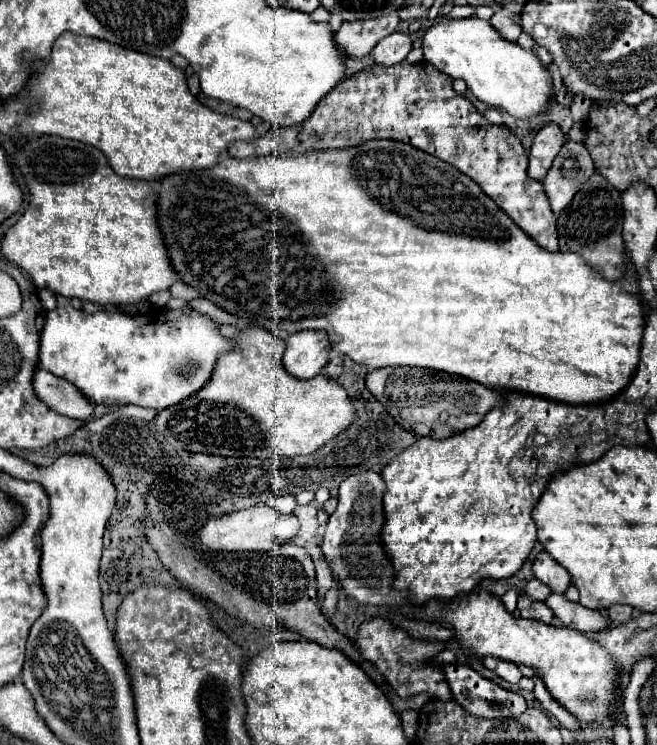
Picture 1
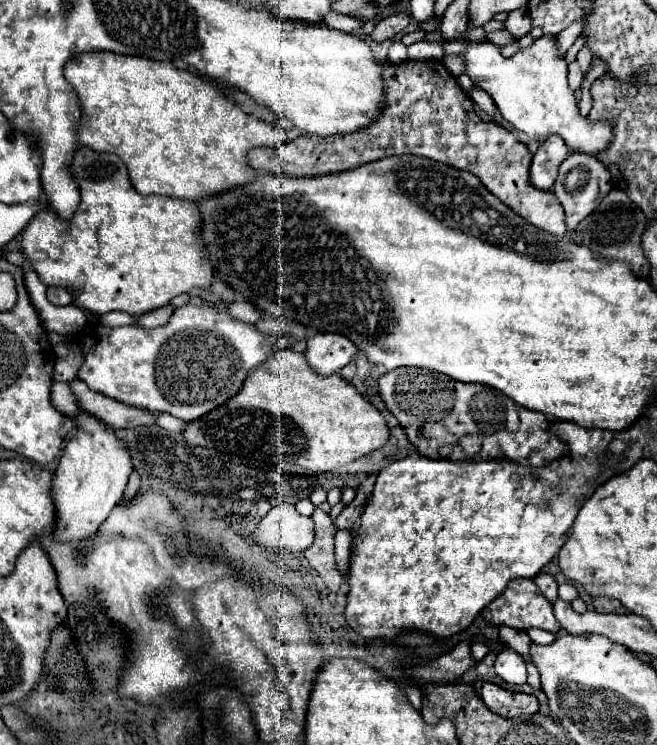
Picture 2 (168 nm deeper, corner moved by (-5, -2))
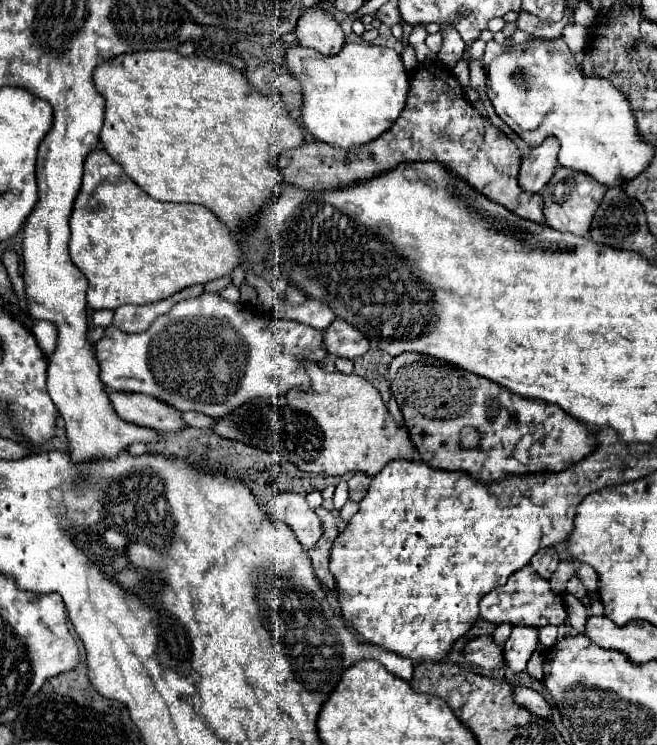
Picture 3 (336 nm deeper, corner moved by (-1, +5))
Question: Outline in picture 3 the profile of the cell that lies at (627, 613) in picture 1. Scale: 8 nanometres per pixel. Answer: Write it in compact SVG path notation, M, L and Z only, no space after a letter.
M579 566L577 570L579 580L583 582L583 586L587 588L587 598L597 598L599 596L599 578L595 574L595 570L591 566Z

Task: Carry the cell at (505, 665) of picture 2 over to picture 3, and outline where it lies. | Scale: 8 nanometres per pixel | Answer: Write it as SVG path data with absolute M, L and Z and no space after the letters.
M515 626L503 646L503 662L513 672L523 672L529 656L537 646L537 628Z

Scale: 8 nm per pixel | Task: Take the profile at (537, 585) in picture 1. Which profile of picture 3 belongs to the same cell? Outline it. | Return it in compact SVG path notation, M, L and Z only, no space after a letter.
M543 548L531 558L531 566L545 580L551 578L551 574L557 570L557 564L559 564L559 556L557 556L557 552L553 548Z

